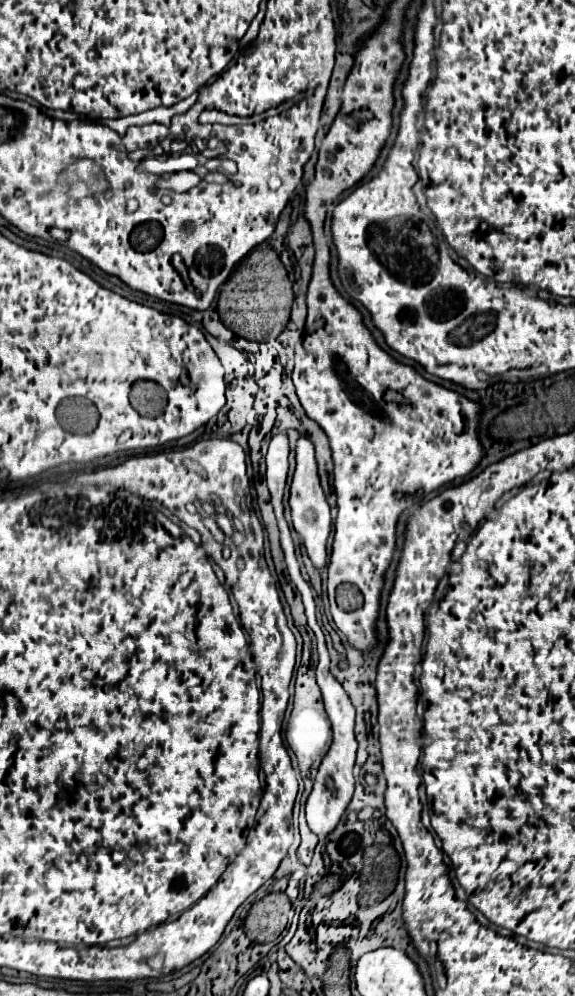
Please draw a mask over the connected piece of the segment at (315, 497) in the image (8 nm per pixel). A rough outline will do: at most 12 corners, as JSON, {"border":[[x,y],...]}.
{"border":[[300,436],[292,524],[316,568],[328,562],[330,506],[314,444]]}

